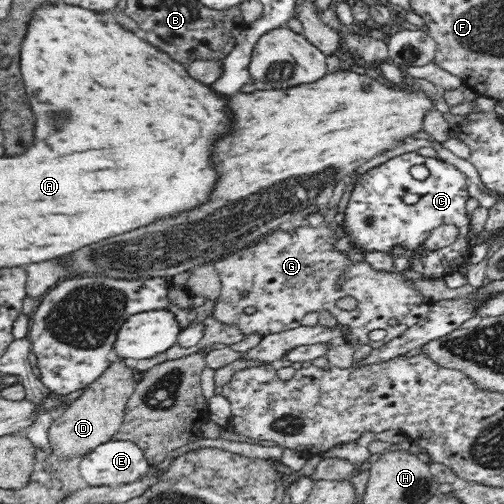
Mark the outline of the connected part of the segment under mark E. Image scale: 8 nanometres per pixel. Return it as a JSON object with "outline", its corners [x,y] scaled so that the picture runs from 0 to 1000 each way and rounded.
{"outline":[[[222,871],[163,905],[157,935],[175,964],[222,964],[278,952],[296,925],[266,877]]]}

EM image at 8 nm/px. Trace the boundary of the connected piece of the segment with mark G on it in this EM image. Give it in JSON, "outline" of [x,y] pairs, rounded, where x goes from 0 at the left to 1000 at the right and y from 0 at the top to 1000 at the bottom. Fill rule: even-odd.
{"outline":[[[603,444],[579,464],[548,454],[498,490],[470,496],[446,512],[429,516],[425,528],[440,554],[440,583],[429,595],[431,601],[419,623],[423,631],[446,643],[466,639],[486,667],[508,661],[520,671],[593,651],[609,621],[647,613],[663,625],[671,647],[694,651],[690,659],[683,659],[681,671],[687,679],[694,683],[714,679],[744,694],[748,688],[758,688],[760,681],[796,667],[806,655],[817,651],[817,645],[827,645],[849,627],[857,597],[817,567],[817,556],[798,558],[798,550],[810,546],[808,542],[754,540],[736,532],[724,516],[702,520],[690,514],[688,500],[661,496],[661,486],[671,476],[663,472],[661,460],[663,456],[653,454],[647,444],[633,450]],[[683,589],[698,589],[710,597],[702,615],[679,615],[667,607],[667,599]],[[774,631],[786,631],[790,643],[774,647],[770,643]],[[742,655],[764,655],[766,671],[752,681],[736,679],[734,659]]]}

